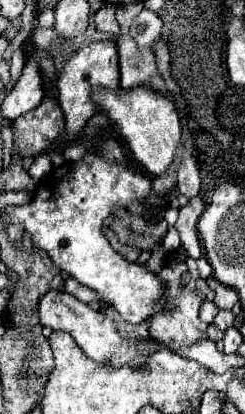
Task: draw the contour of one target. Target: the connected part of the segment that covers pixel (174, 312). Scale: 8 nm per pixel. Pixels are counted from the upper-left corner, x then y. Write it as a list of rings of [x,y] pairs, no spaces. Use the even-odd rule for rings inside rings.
[[[178,263],[175,265],[166,265],[158,275],[160,279],[166,283],[166,307],[164,311],[156,313],[152,317],[152,323],[150,323],[150,337],[160,341],[160,343],[166,343],[170,345],[172,349],[180,349],[184,345],[192,345],[192,343],[198,343],[202,339],[206,339],[206,329],[208,325],[200,321],[198,317],[198,309],[200,309],[200,297],[198,293],[188,293],[182,289],[182,283],[180,283],[180,277],[182,273],[188,271],[188,267],[185,263]]]

